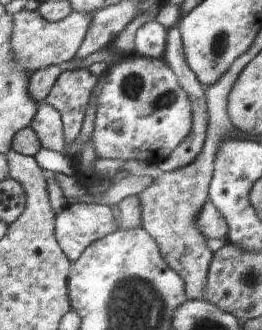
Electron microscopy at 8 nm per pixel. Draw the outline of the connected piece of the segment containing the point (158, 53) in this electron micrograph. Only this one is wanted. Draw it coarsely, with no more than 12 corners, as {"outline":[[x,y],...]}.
{"outline":[[156,19],[133,33],[136,55],[163,59],[168,30]]}

